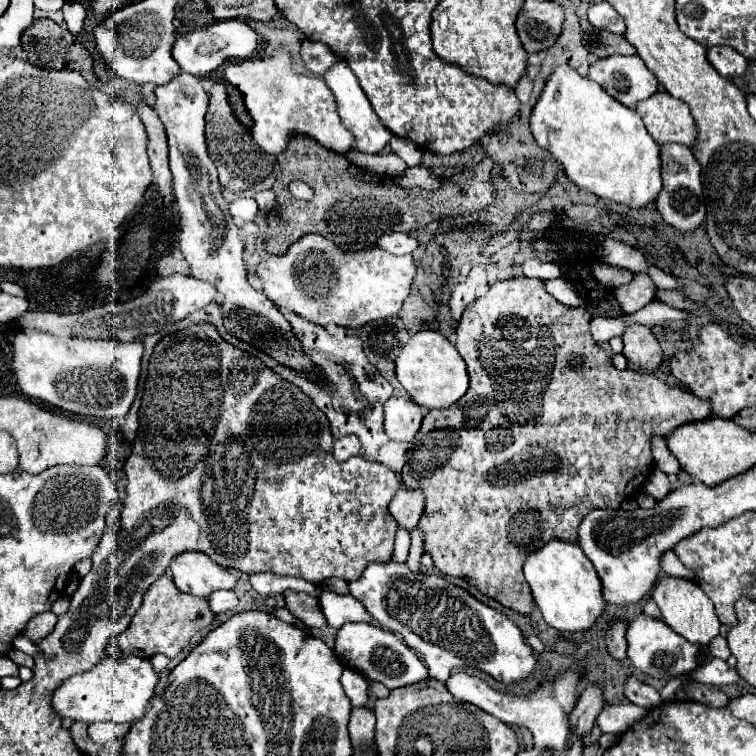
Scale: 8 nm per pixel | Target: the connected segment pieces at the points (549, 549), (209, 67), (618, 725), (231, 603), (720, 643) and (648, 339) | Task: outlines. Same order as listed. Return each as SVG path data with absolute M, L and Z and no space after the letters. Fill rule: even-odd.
M550 540L544 548L532 552L524 562L524 576L532 588L532 598L542 610L548 626L560 632L590 630L604 614L606 602L602 596L602 582L578 544L564 540Z
M220 20L216 24L204 26L200 30L194 30L186 36L180 36L172 48L172 56L178 62L178 66L194 76L206 76L208 72L216 70L218 66L222 66L228 58L232 60L242 60L242 58L250 58L252 52L256 50L256 32L242 20Z
M632 703L610 705L606 704L600 716L596 718L596 726L602 728L602 732L612 732L612 734L622 734L628 730L636 720L644 718L650 708L638 708Z
M220 590L220 592L212 592L208 602L216 614L222 614L222 612L230 612L238 606L238 596L234 594L234 590Z
M718 636L716 640L712 640L712 642L708 644L708 650L710 650L710 654L712 654L714 658L728 660L728 656L730 656L730 650L728 650L728 644L726 644L726 638L722 638L722 636Z
M640 324L626 328L622 342L624 342L622 354L634 366L640 366L640 368L650 370L650 372L656 372L662 366L664 354L662 354L660 344L650 328L640 326Z

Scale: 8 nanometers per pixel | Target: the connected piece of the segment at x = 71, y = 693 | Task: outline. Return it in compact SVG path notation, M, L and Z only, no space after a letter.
M104 656L92 670L74 674L64 680L52 694L52 710L60 718L72 718L76 722L136 722L144 718L148 710L148 702L154 696L154 688L158 684L158 674L154 672L148 658L124 656L114 660Z

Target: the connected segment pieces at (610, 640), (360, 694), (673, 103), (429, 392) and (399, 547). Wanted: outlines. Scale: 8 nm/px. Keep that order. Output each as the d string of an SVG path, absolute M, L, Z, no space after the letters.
M614 622L610 630L606 632L606 644L608 644L608 654L616 660L626 658L626 624L624 622Z
M346 668L344 674L342 674L342 686L344 686L352 706L366 706L370 680L366 680L360 672L356 672L352 668Z
M656 92L648 100L638 102L636 112L642 116L648 134L658 144L678 142L692 146L698 136L690 108L668 92Z
M434 330L416 332L406 342L400 356L396 358L396 378L406 388L410 398L428 410L448 408L468 390L468 372L462 356L454 348L454 344L450 344L442 334Z
M398 528L396 546L394 546L394 560L396 562L406 562L408 548L410 548L410 534L404 528Z

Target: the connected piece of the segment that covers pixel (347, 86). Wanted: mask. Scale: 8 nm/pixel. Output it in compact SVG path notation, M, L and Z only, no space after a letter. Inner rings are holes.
M340 60L338 64L334 64L334 66L324 74L324 80L326 80L326 84L328 84L328 87L334 94L337 102L337 111L338 114L340 114L340 118L342 118L342 122L344 122L344 126L346 126L348 130L352 130L352 134L354 134L354 144L352 144L352 148L356 148L356 150L360 150L360 152L368 152L368 154L378 154L378 152L390 142L392 132L382 126L380 118L378 118L376 112L372 110L372 104L370 104L370 100L366 98L364 90L360 88L358 78L356 78L354 72L350 70L350 66L348 66L344 60Z

